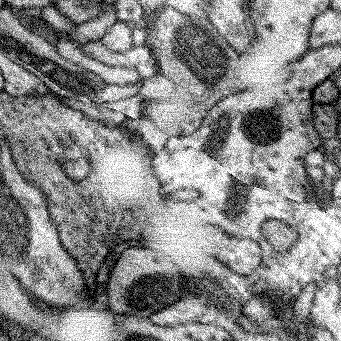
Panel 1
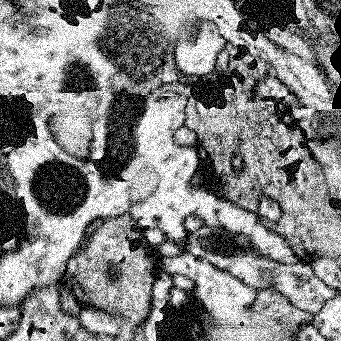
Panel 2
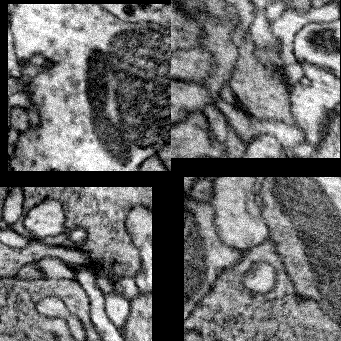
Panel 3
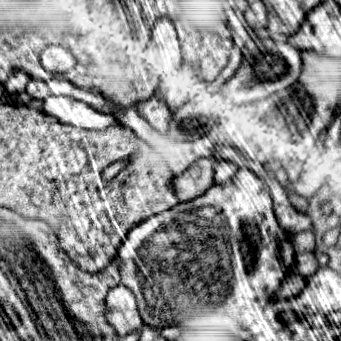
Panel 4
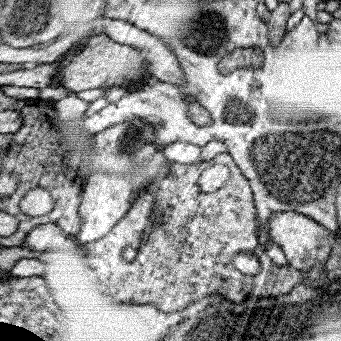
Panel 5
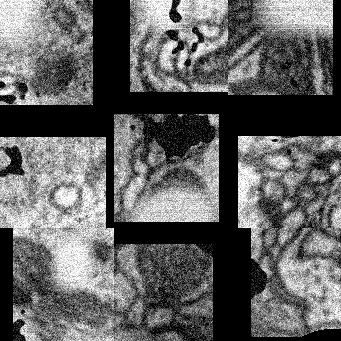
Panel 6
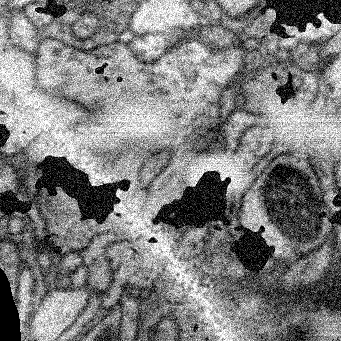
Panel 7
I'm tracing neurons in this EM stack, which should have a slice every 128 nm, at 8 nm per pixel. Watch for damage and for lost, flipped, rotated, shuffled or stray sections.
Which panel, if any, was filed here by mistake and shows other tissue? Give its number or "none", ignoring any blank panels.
none

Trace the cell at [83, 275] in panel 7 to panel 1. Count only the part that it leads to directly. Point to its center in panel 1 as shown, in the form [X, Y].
[119, 39]

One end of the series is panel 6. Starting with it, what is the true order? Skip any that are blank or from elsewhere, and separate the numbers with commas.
6, 4, 3, 5, 2, 1, 7

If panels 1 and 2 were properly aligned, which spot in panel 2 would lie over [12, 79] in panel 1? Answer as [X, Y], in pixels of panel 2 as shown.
[337, 265]

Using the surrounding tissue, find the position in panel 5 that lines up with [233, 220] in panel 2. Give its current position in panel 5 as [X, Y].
[135, 187]

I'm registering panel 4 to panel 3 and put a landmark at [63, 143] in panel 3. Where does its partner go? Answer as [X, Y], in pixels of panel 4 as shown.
[281, 199]

